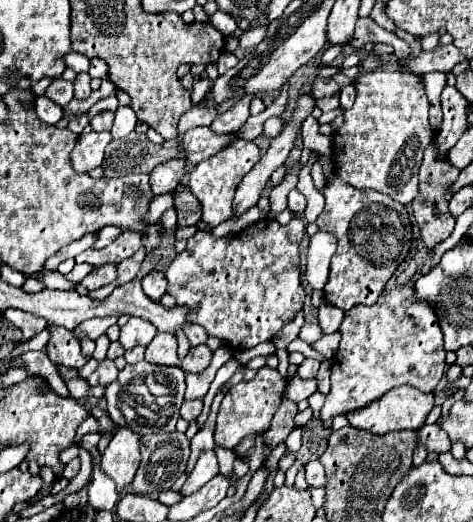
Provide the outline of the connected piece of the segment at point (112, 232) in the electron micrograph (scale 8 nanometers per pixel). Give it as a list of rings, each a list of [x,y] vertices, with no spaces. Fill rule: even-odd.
[[[104,226],[104,228],[102,228],[102,234],[98,236],[98,240],[96,240],[96,244],[94,244],[94,248],[110,244],[110,242],[120,234],[120,230],[122,230],[122,228],[118,228],[118,226]]]

